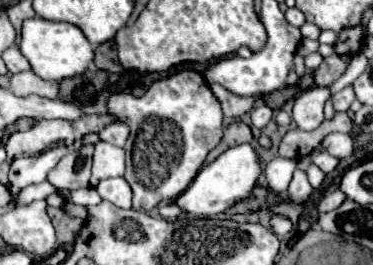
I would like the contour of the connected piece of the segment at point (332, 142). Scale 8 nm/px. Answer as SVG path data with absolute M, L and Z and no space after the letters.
M330 133L328 137L324 137L324 141L320 143L330 155L342 159L342 157L348 157L352 155L354 151L354 145L352 145L352 139L350 135L346 133Z

